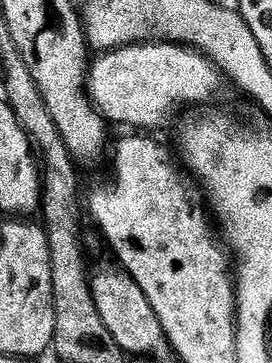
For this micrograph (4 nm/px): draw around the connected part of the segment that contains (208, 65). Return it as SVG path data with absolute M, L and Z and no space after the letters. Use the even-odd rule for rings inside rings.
M165 39L123 45L101 52L96 58L87 73L87 92L91 101L109 122L141 125L144 131L156 131L152 129L166 124L183 105L203 106L200 105L203 101L210 100L219 91L222 80L219 66L198 48ZM128 60L136 61L136 82L133 85Z

